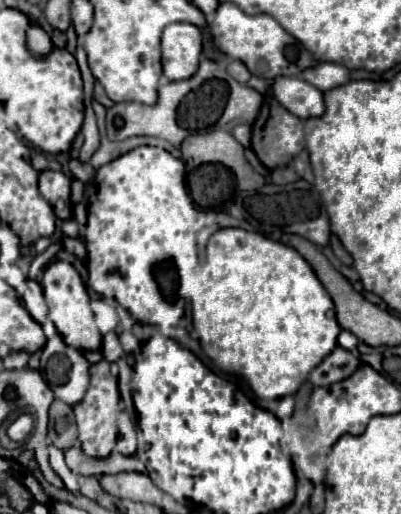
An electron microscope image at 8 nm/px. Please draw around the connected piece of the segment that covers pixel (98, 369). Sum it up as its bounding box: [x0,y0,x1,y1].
[73,360,119,458]

